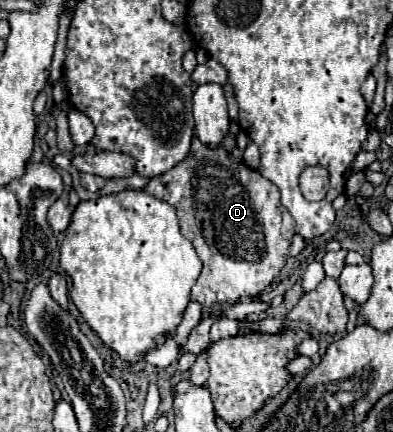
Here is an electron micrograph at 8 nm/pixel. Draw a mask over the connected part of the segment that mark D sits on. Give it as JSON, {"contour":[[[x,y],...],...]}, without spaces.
{"contour":[[[195,137],[191,145],[191,153],[181,163],[177,163],[171,171],[153,177],[143,187],[143,191],[175,207],[179,217],[179,227],[183,235],[193,243],[203,263],[203,271],[191,291],[193,301],[199,301],[205,307],[211,307],[213,303],[237,301],[241,297],[257,297],[273,283],[273,279],[283,269],[289,257],[291,237],[295,233],[293,217],[281,205],[279,189],[255,169],[249,169],[243,163],[239,163],[225,149],[205,147]]]}

